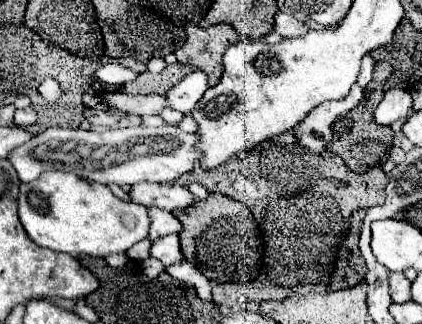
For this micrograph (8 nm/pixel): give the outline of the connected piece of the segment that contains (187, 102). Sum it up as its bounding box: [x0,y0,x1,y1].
[166,70,208,114]

